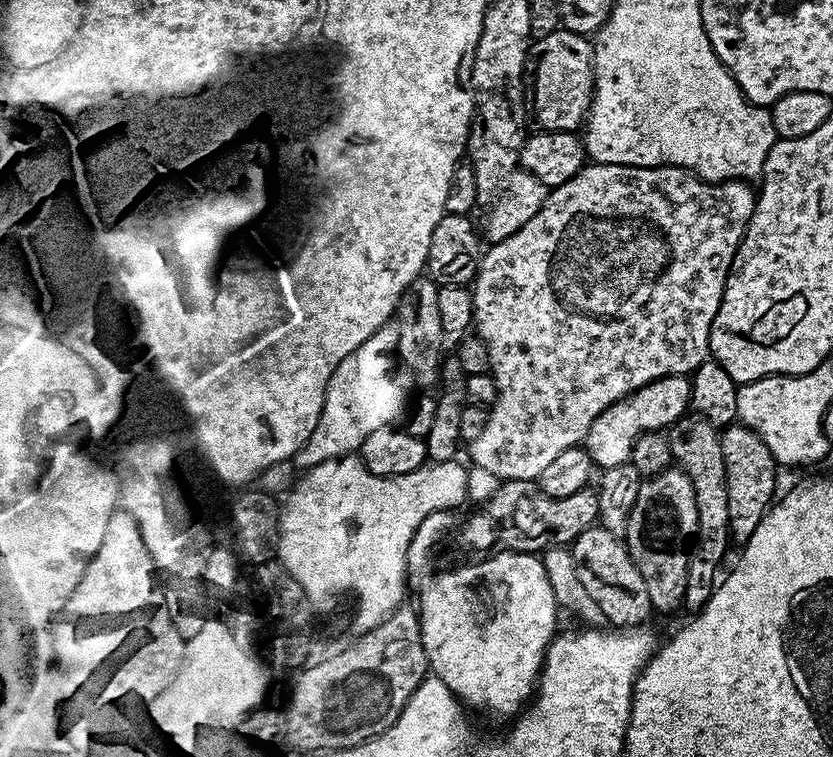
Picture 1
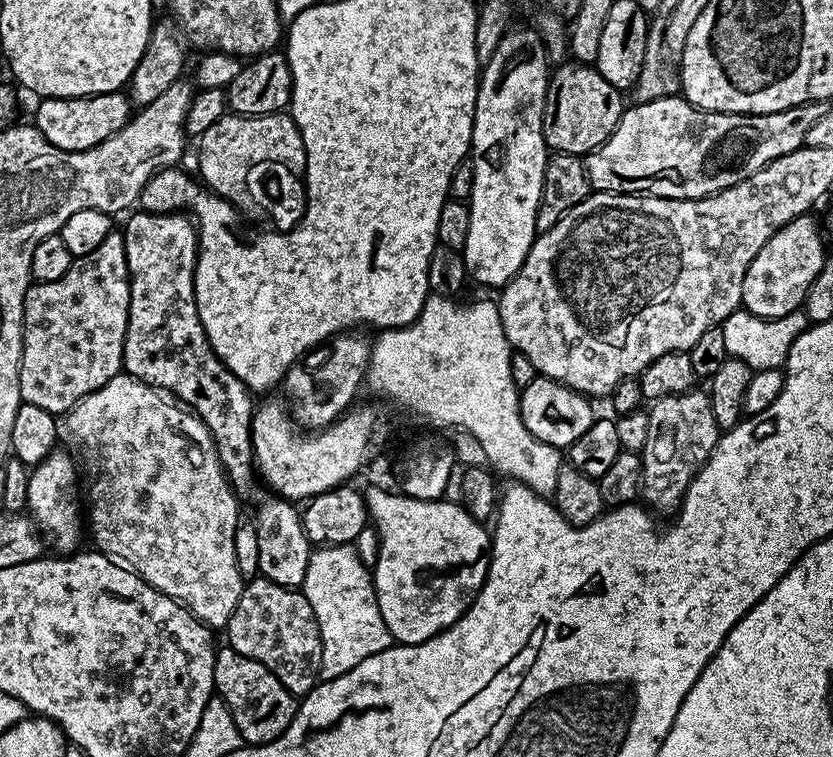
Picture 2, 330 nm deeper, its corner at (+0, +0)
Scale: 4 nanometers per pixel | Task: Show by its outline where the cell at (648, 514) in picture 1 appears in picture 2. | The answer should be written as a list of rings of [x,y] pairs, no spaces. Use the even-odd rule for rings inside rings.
[[[704,390],[663,396],[647,409],[647,414],[650,418],[650,431],[646,437],[646,446],[640,453],[640,496],[653,513],[675,513],[684,503],[684,495],[694,477],[699,474],[700,467],[712,456],[712,451],[721,438],[722,429],[718,422],[714,422],[714,410],[710,410],[710,398]]]

